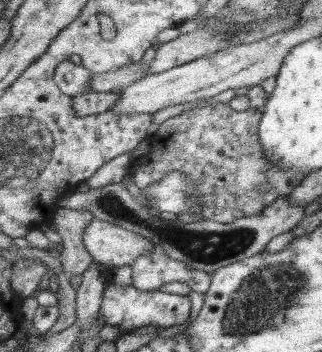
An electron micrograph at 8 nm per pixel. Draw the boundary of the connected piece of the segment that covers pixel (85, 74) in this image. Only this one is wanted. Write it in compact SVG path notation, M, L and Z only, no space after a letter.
M66 59L60 62L54 70L54 84L57 93L68 94L70 97L90 90L88 82L92 74L82 64L74 64Z

